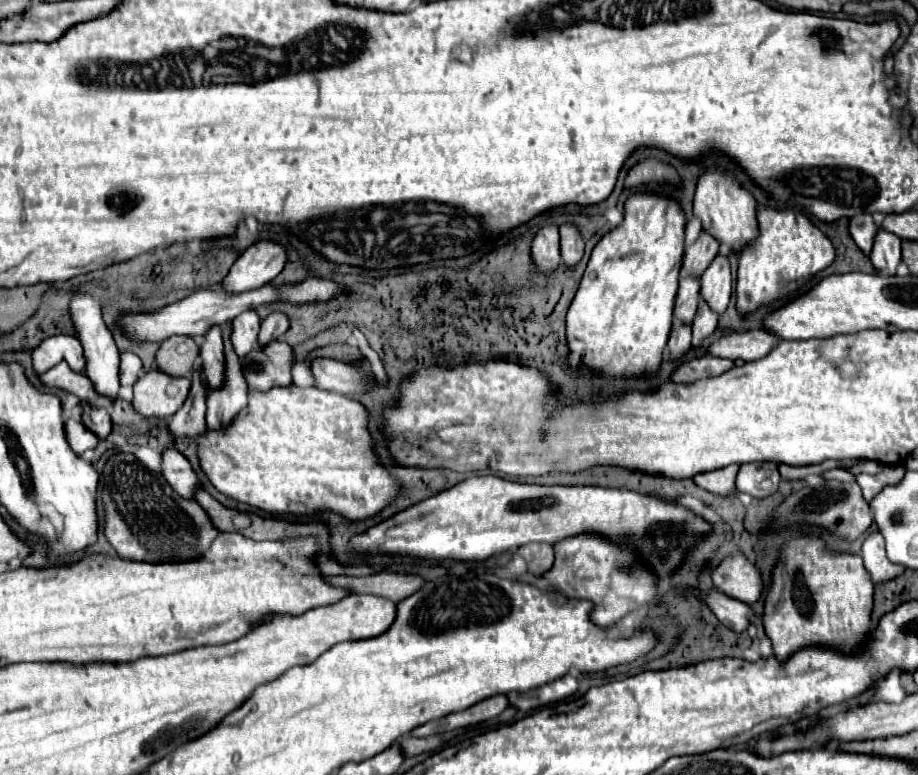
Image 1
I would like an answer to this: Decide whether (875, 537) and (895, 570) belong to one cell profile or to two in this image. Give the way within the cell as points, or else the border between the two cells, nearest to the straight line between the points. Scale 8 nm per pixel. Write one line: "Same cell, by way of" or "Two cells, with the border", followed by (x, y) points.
Same cell, by way of (876, 569), (891, 569)

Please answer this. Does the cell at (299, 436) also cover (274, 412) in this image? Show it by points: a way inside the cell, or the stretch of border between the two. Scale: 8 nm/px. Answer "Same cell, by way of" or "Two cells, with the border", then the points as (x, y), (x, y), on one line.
Same cell, by way of (287, 421)

